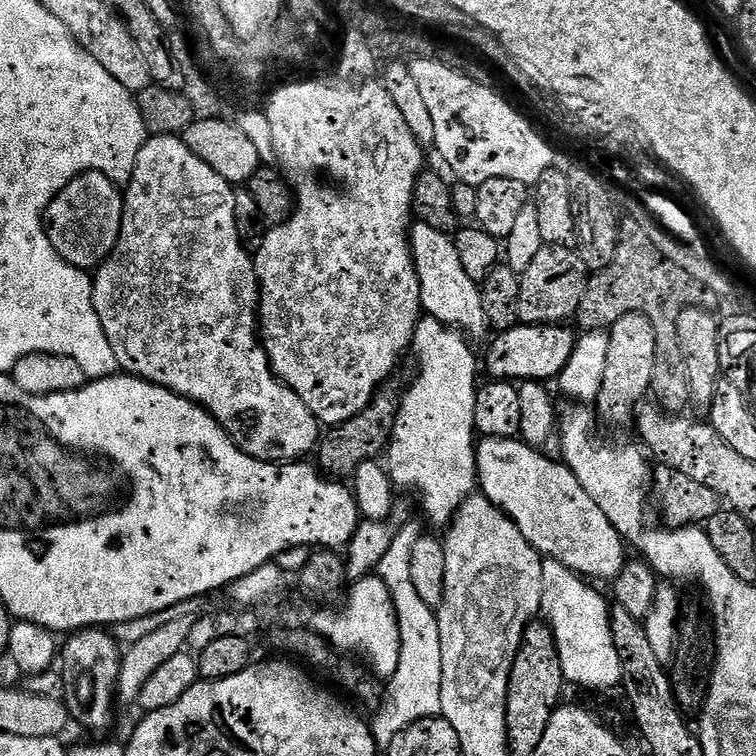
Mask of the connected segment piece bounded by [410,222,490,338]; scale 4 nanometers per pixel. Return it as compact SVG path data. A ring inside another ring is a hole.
M419 222L413 223L410 239L412 257L418 270L421 309L438 322L461 329L472 338L482 335L486 330L489 331L481 285L475 284L466 275L466 270L462 270L455 239L449 233L434 230L434 226L426 226Z

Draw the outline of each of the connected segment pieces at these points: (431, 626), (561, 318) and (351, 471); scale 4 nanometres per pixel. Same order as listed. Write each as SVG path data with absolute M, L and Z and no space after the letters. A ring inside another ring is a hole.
M408 522L400 530L398 528L376 571L394 598L402 642L398 670L386 686L390 702L371 721L377 747L382 750L386 750L397 734L404 732L414 722L442 714L442 648L436 612L422 601L411 580L413 546L423 532L416 522Z
M546 246L520 278L520 315L534 324L563 325L575 317L588 289L590 273L576 248Z
M385 386L372 397L372 400L354 418L329 427L321 435L318 451L314 460L321 472L329 478L352 478L360 466L367 460L383 457L392 441L392 431L396 415L400 409L399 391Z

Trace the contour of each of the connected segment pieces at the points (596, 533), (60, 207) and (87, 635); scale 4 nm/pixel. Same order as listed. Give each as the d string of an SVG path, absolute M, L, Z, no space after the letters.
M484 438L476 446L476 475L478 488L494 506L498 506L522 530L522 538L534 546L541 557L562 562L571 572L576 572L589 581L615 581L616 575L622 571L626 563L624 548L626 541L614 530L610 518L598 510L598 502L582 490L582 482L574 478L568 465L559 459L551 460L539 448L532 448L520 438Z
M82 172L78 178L71 180L63 190L50 202L46 213L46 227L50 246L70 266L85 270L95 270L103 264L106 257L114 250L118 242L118 234L122 230L122 214L124 213L124 194L113 180L100 172Z
M99 627L86 628L67 637L68 645L62 648L62 664L64 660L64 693L62 699L68 705L68 714L88 732L108 732L115 722L116 716L112 713L112 703L118 700L116 687L120 677L121 645L113 638L111 631L101 630Z

